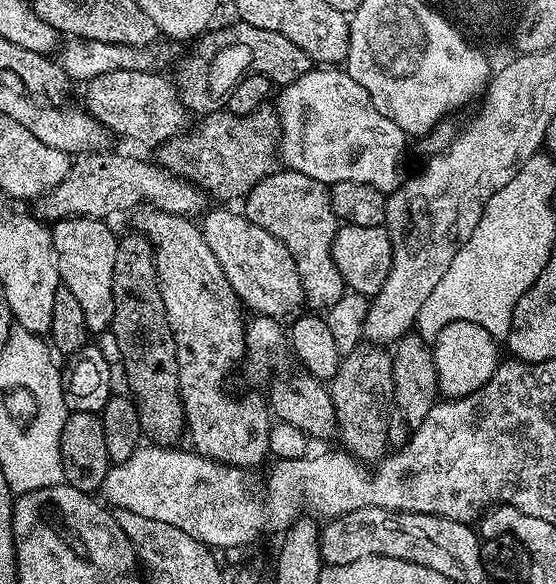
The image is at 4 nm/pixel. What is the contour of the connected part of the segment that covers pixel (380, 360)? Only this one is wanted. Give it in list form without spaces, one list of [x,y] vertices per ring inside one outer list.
[[[361,347],[359,349],[355,349],[353,353],[347,354],[341,360],[340,366],[338,367],[338,371],[336,372],[335,377],[332,378],[330,382],[330,392],[332,395],[332,403],[334,405],[334,415],[336,416],[336,428],[338,430],[338,441],[341,441],[343,452],[351,453],[353,457],[356,458],[357,461],[361,463],[375,463],[381,458],[385,456],[386,450],[389,448],[388,445],[388,421],[384,418],[384,412],[387,411],[388,405],[393,404],[394,398],[392,396],[392,392],[394,391],[394,379],[392,378],[392,354],[389,352],[387,348],[384,347]]]

